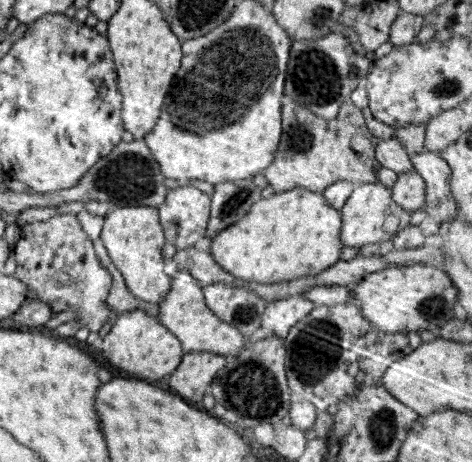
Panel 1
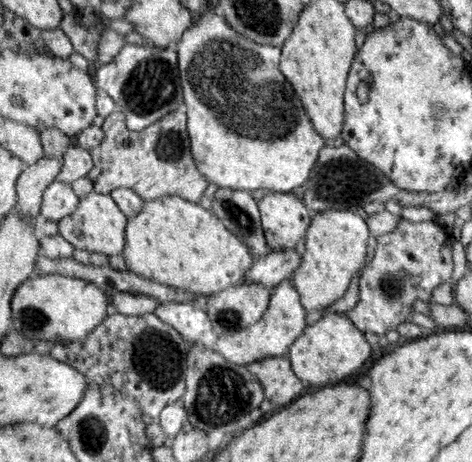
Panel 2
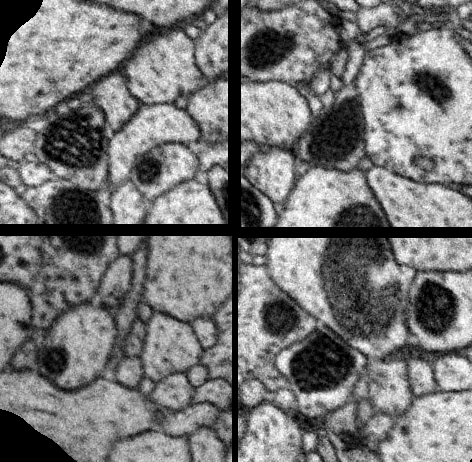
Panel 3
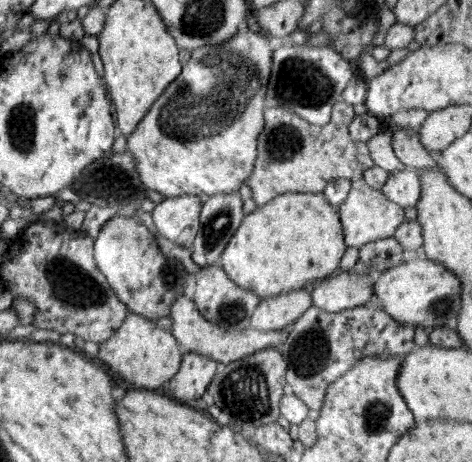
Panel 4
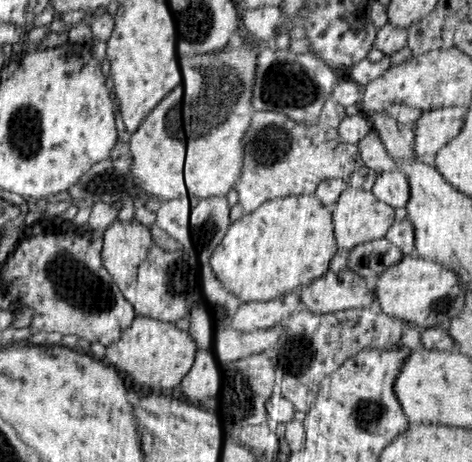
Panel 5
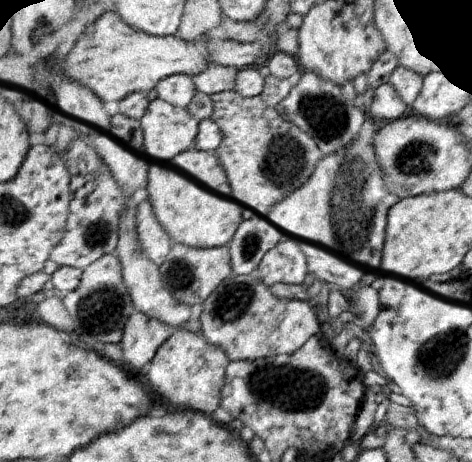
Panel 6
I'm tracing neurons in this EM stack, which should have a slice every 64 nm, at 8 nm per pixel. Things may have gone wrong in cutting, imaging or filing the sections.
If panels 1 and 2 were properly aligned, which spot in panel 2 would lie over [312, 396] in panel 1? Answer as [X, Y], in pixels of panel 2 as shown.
[160, 403]

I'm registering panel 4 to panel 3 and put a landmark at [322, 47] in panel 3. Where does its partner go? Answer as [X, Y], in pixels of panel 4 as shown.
[46, 238]

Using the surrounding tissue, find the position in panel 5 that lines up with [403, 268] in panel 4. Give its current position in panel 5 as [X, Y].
[397, 269]

